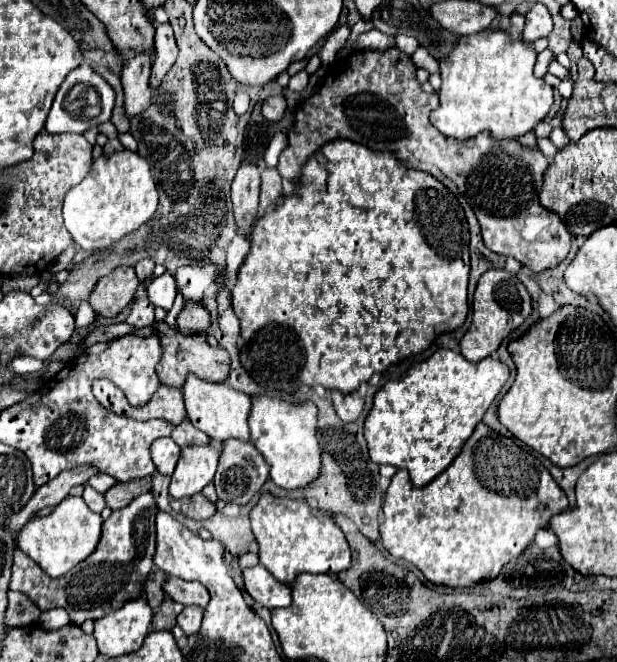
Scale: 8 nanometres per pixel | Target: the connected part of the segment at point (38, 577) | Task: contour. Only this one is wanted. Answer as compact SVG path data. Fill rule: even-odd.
M151 492L137 496L121 510L113 510L109 520L103 522L101 540L95 552L61 578L47 576L27 554L15 550L11 590L25 594L43 612L51 608L65 608L71 614L71 624L81 626L85 620L101 620L105 614L127 604L127 600L141 598L145 578L153 570L155 516L157 504Z

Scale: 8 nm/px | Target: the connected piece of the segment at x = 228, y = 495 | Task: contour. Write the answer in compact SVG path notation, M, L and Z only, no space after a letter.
M227 440L215 474L217 496L223 502L247 504L269 478L269 468L263 456L249 442Z

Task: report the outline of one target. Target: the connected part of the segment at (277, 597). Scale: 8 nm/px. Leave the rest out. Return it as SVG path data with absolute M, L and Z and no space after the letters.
M263 564L243 570L243 578L247 592L261 606L275 610L275 608L287 608L291 604L291 586L275 580L271 572L263 568Z

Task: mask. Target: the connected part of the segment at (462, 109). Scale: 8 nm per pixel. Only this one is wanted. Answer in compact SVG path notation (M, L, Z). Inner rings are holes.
M483 30L473 36L463 36L457 48L441 60L441 106L431 112L431 124L445 136L457 140L469 140L479 132L489 132L493 140L517 140L519 136L531 132L539 122L543 122L553 106L553 88L543 80L533 76L535 66L533 48L523 42L515 42L507 32L501 30Z

